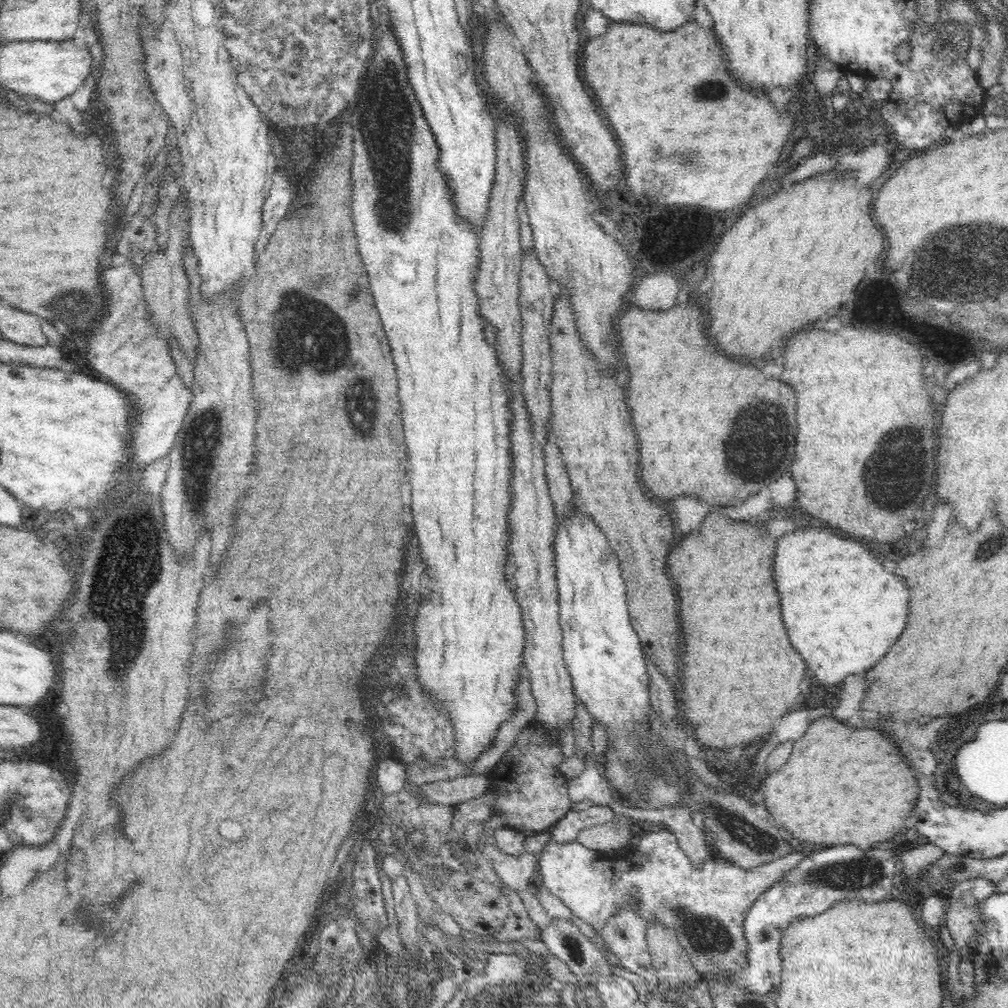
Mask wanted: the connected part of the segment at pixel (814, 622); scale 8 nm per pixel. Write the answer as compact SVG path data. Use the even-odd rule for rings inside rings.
M805 527L794 534L782 536L774 556L774 580L790 642L806 660L814 677L824 684L834 686L848 674L858 674L872 668L878 660L882 660L906 626L910 589L904 578L886 572L882 562L866 546L842 540L826 530L820 532L806 530Z

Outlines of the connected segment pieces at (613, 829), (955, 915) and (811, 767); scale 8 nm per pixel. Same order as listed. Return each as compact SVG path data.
M617 815L614 822L584 828L578 833L575 841L601 853L616 851L630 844L630 838L633 836L630 832L632 822L624 816Z
M977 878L958 883L947 893L948 910L944 917L944 932L940 933L940 936L943 944L945 944L944 952L946 952L946 956L950 956L950 960L952 954L960 956L962 948L968 944L968 940L972 938L974 931L983 925L982 911L978 909L978 903L992 896L995 888L996 885L987 878Z
M834 716L816 718L804 736L795 741L786 764L778 770L765 772L761 811L790 832L791 838L801 847L814 849L812 844L822 844L823 848L852 844L863 851L872 849L878 842L890 841L892 836L902 832L916 804L918 782L894 744L876 730L852 730L844 724Z

